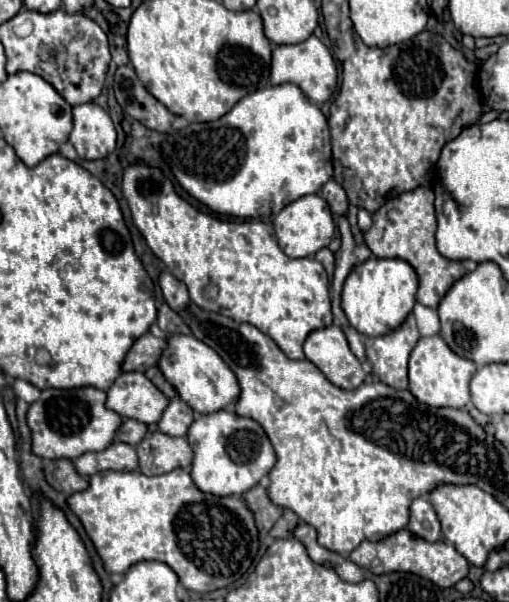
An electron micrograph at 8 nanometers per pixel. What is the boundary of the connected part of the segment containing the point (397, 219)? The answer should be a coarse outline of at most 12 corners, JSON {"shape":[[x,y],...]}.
{"shape":[[432,189],[390,199],[366,233],[376,257],[408,261],[436,309],[466,273],[438,253]]}

